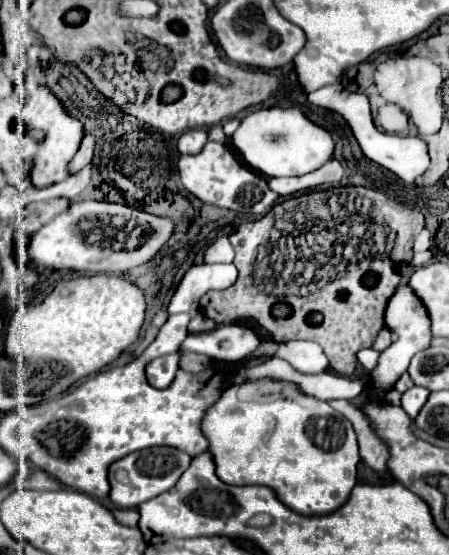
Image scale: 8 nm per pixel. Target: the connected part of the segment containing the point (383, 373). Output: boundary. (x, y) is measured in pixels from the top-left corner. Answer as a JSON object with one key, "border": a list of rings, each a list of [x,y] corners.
{"border":[[[400,284],[394,292],[394,296],[388,300],[386,306],[386,314],[384,314],[386,326],[394,332],[398,332],[398,342],[392,342],[386,350],[380,352],[378,364],[374,368],[374,372],[370,374],[370,384],[374,386],[374,390],[390,390],[390,386],[394,386],[398,382],[398,378],[406,372],[412,356],[420,350],[426,350],[430,346],[432,334],[430,334],[430,318],[422,306],[422,302],[416,298],[416,294],[408,288],[408,284]]]}

